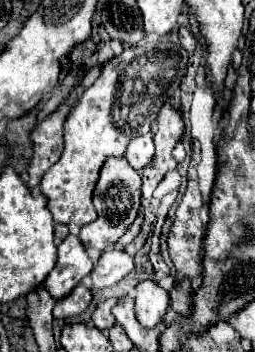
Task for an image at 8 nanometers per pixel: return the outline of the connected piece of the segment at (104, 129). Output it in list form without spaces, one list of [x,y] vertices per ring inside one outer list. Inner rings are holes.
[[[160,43],[156,47],[148,47],[148,51],[146,51],[146,45],[126,47],[120,57],[114,57],[104,65],[106,73],[100,73],[94,85],[88,87],[82,93],[82,97],[78,97],[78,105],[74,105],[74,109],[70,111],[70,117],[66,117],[62,157],[42,177],[42,183],[40,183],[40,191],[48,199],[48,209],[56,223],[82,227],[86,223],[96,221],[96,211],[92,205],[92,191],[96,187],[98,173],[106,157],[122,157],[126,153],[126,145],[130,137],[138,137],[152,129],[152,123],[156,121],[156,111],[160,111],[162,103],[166,103],[180,87],[184,79],[186,63],[188,63],[188,53],[180,45]]]

